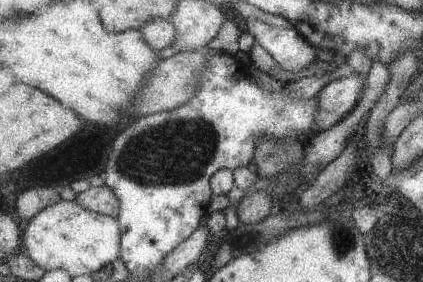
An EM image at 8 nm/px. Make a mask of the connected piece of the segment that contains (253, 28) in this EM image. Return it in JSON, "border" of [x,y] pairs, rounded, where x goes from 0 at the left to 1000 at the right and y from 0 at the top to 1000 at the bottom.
{"border":[[[579,71],[584,113],[600,135],[603,156],[619,163],[664,245],[690,266],[749,209],[745,170],[697,96],[662,103],[612,74]]]}

